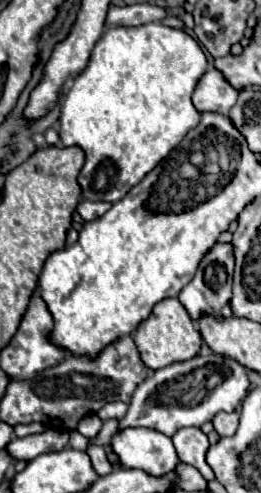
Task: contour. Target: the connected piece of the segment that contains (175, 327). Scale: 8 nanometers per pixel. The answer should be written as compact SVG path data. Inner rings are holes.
M165 298L165 300L161 300L153 308L151 316L139 324L139 328L135 330L133 340L135 340L135 346L137 346L139 354L141 354L141 360L151 370L165 368L165 366L169 366L173 362L191 360L193 356L197 356L197 352L201 348L201 334L195 328L193 320L189 318L189 314L183 308L183 304L177 298Z

